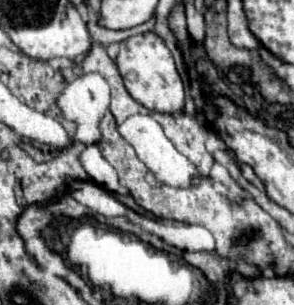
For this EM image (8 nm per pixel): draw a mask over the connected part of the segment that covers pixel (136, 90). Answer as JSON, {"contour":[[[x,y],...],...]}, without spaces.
{"contour":[[[142,33],[142,35],[134,35],[130,39],[124,39],[120,43],[120,53],[116,57],[116,65],[120,69],[120,75],[124,79],[128,93],[138,103],[148,107],[150,111],[174,113],[184,107],[182,79],[176,71],[176,65],[174,65],[170,51],[166,49],[166,45],[162,43],[162,39],[158,35]]]}

